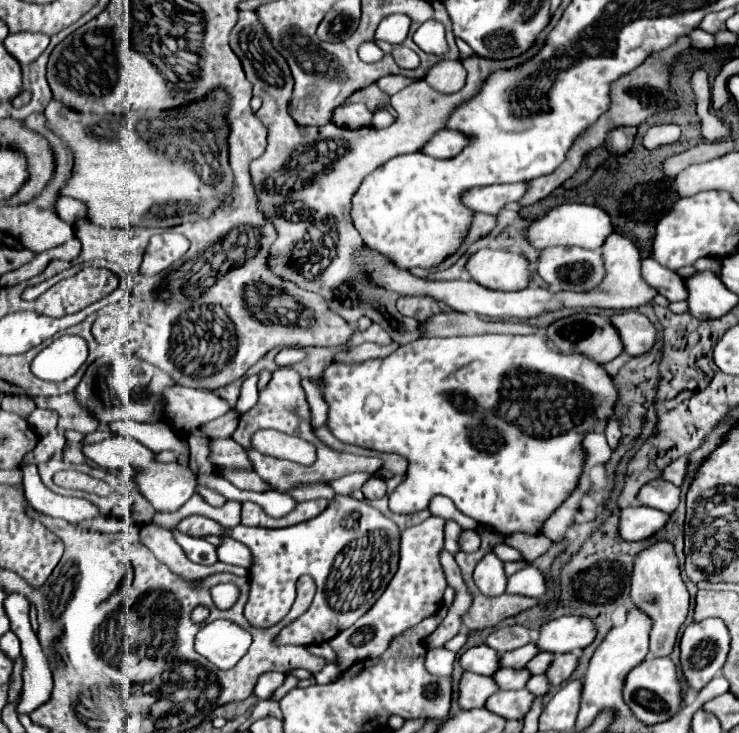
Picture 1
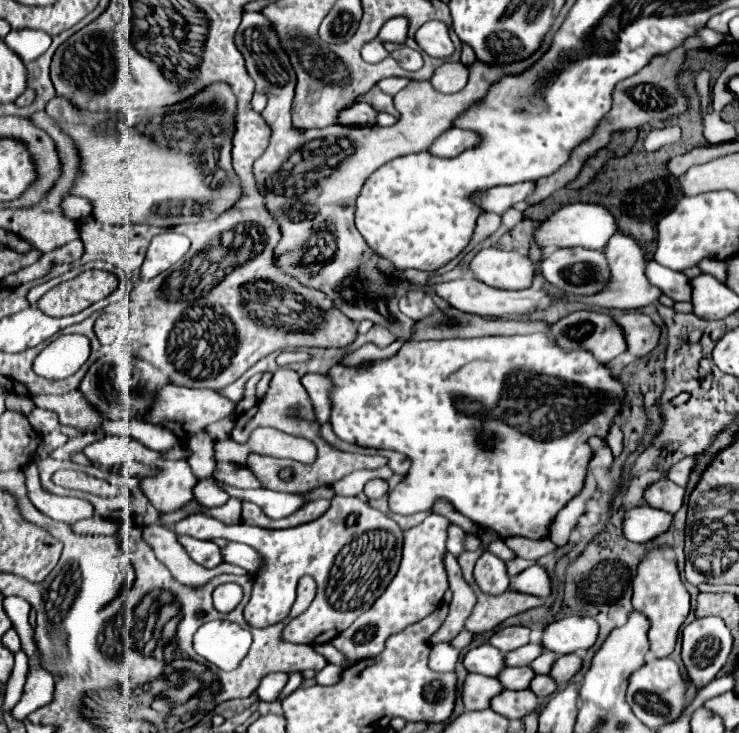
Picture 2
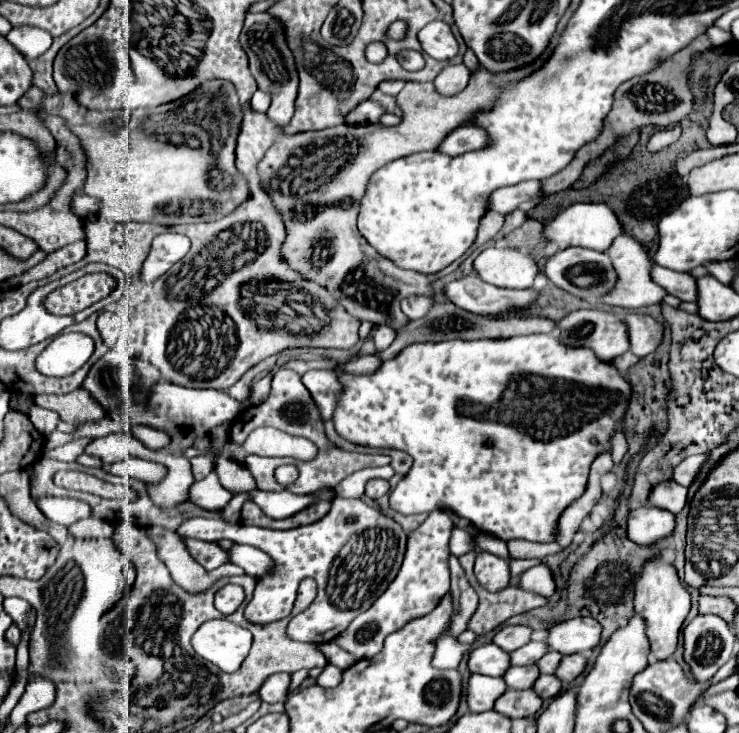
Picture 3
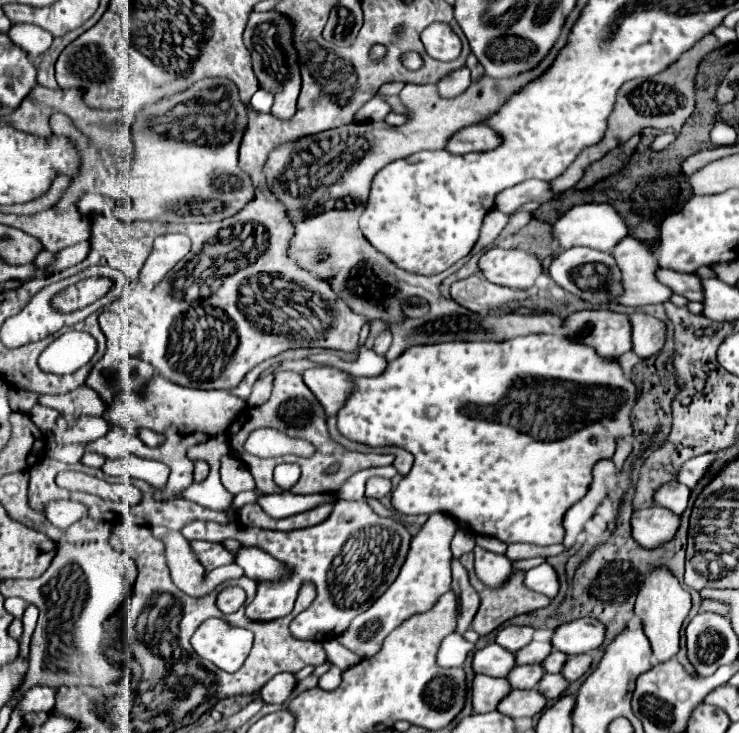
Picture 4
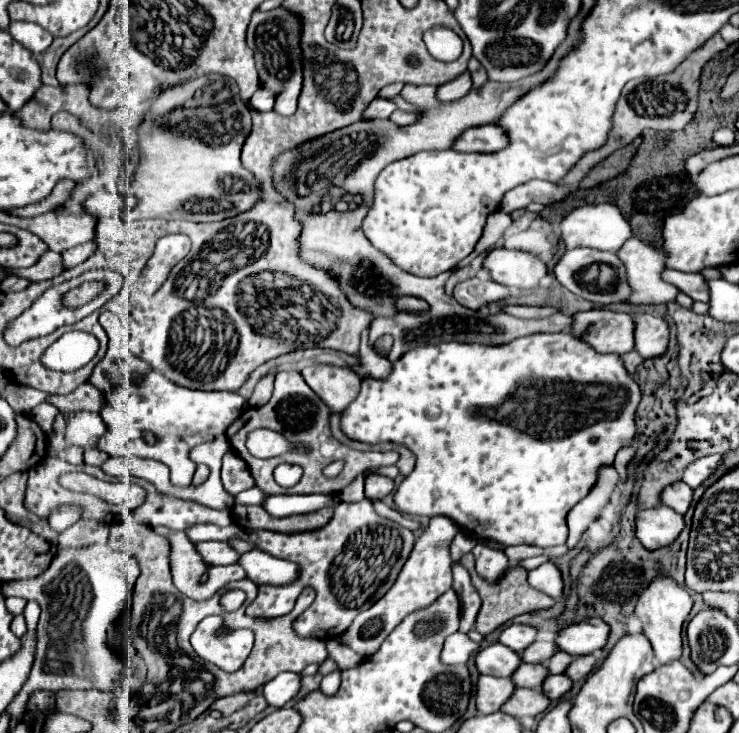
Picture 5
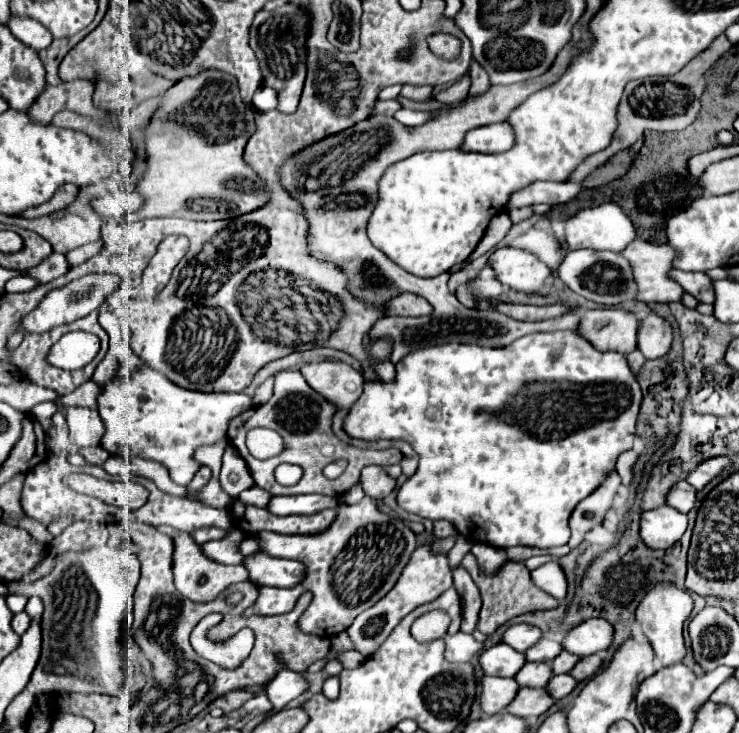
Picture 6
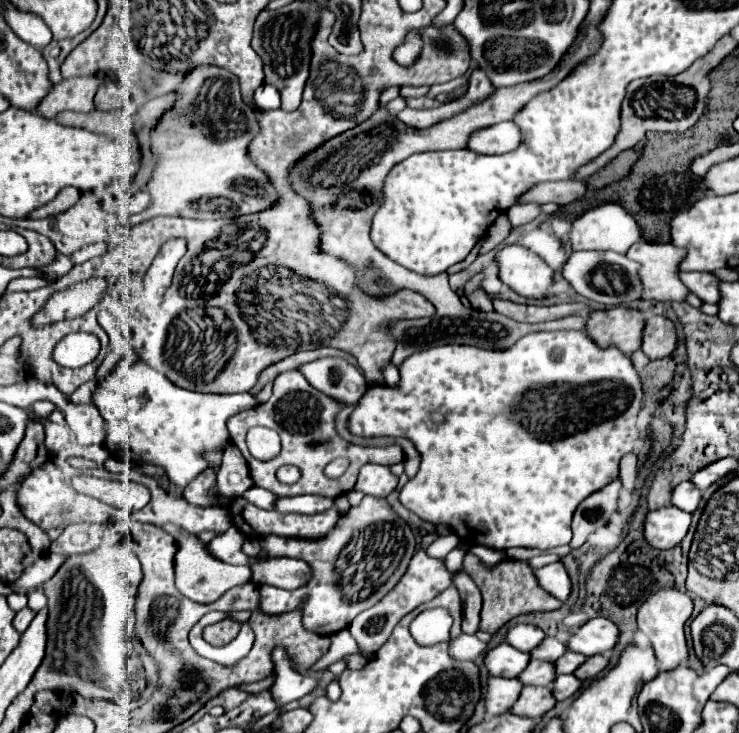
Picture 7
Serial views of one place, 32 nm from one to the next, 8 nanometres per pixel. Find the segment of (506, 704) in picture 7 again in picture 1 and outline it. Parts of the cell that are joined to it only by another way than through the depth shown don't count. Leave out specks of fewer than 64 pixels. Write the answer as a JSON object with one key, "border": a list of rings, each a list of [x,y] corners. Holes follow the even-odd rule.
{"border":[[[464,672],[462,682],[460,682],[460,706],[464,710],[472,710],[472,708],[484,708],[486,700],[498,692],[498,684],[494,682],[494,678],[488,676],[480,676],[474,672]]]}

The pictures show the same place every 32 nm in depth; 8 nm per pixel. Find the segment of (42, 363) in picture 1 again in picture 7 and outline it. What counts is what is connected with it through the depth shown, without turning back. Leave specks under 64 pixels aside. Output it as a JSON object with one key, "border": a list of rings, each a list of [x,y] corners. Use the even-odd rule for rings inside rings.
{"border":[[[68,334],[54,348],[54,360],[66,368],[80,368],[92,362],[98,354],[98,338],[92,334]]]}

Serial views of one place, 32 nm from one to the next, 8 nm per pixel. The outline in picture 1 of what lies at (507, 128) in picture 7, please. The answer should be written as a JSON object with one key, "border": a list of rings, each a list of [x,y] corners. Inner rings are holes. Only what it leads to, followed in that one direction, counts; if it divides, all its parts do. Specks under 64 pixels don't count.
{"border":[[[444,130],[438,132],[422,152],[434,158],[452,158],[458,152],[462,152],[462,148],[466,148],[468,142],[470,142],[468,134],[456,130]]]}

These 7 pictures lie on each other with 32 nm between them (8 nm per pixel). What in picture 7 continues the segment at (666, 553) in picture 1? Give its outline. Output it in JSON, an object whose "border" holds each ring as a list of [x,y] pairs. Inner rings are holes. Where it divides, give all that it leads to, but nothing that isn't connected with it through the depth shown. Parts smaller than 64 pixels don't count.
{"border":[[[660,590],[640,606],[638,628],[650,638],[660,672],[668,672],[672,668],[688,664],[688,644],[684,624],[690,618],[690,614],[692,614],[692,600],[678,590]]]}

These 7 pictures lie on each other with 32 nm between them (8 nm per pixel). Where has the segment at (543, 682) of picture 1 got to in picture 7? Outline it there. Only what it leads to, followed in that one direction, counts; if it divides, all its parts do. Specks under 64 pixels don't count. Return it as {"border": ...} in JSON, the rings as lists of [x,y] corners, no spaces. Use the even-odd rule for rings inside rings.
{"border":[[[558,676],[556,684],[554,684],[554,696],[556,700],[566,700],[570,696],[574,696],[580,688],[582,688],[582,680],[578,680],[576,676]]]}

